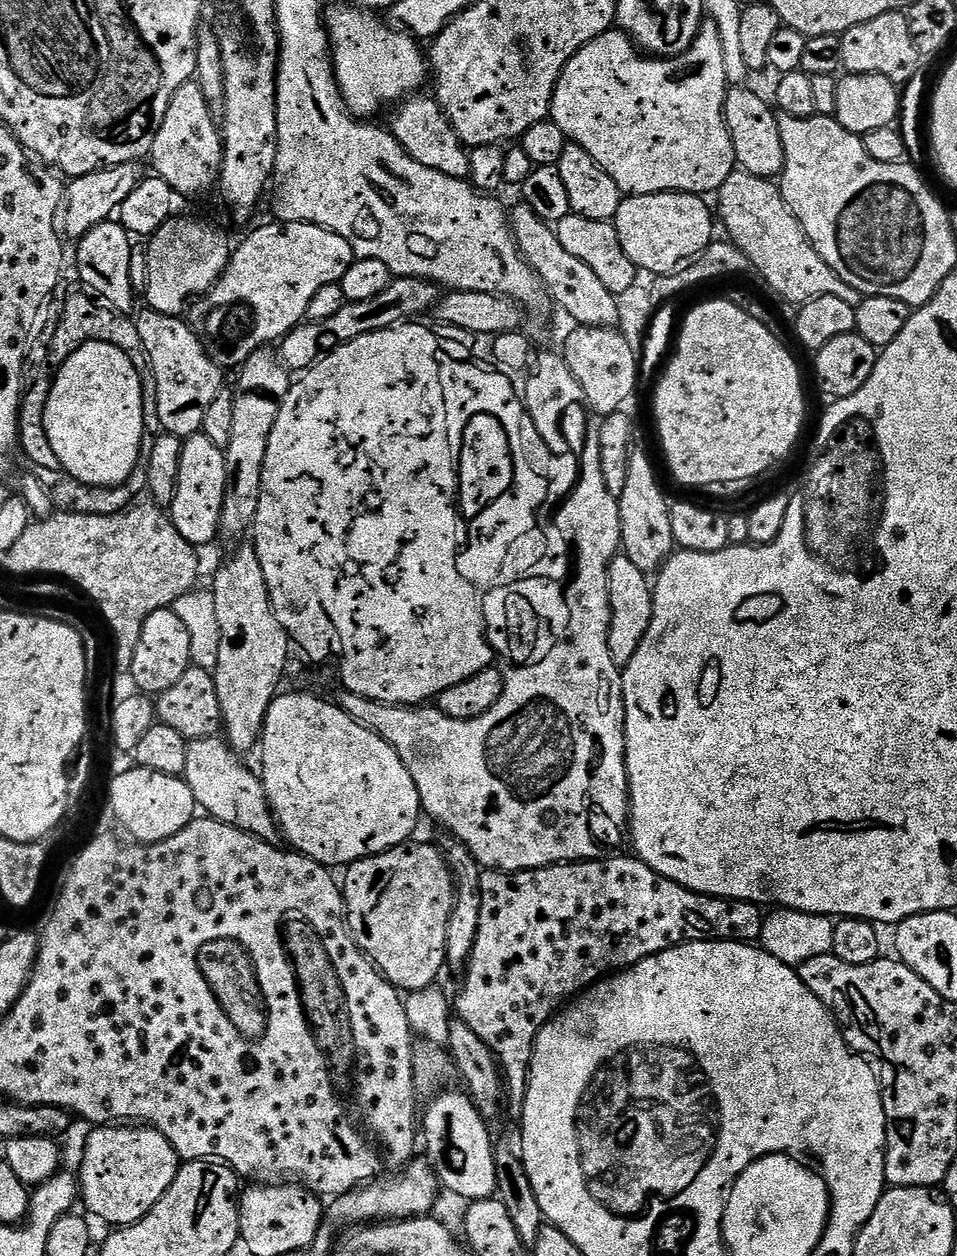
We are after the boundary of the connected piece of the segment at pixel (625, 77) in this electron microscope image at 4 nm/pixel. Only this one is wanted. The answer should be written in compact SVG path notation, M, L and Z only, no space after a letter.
M705 19L694 42L685 52L667 58L645 54L633 44L632 39L625 32L609 30L603 32L598 38L586 42L576 51L574 58L566 62L554 90L550 119L556 123L558 130L562 130L562 134L566 134L566 138L571 143L582 146L582 150L586 150L586 154L590 154L590 158L594 158L594 162L598 162L598 166L602 166L602 170L606 170L606 174L610 174L610 178L618 182L621 193L629 196L658 194L659 192L695 192L697 194L712 192L716 194L719 193L722 182L726 182L726 178L730 178L730 174L738 168L732 139L724 121L724 103L728 97L729 87L726 66L722 66L722 38L718 34L718 26L714 26L712 20Z

